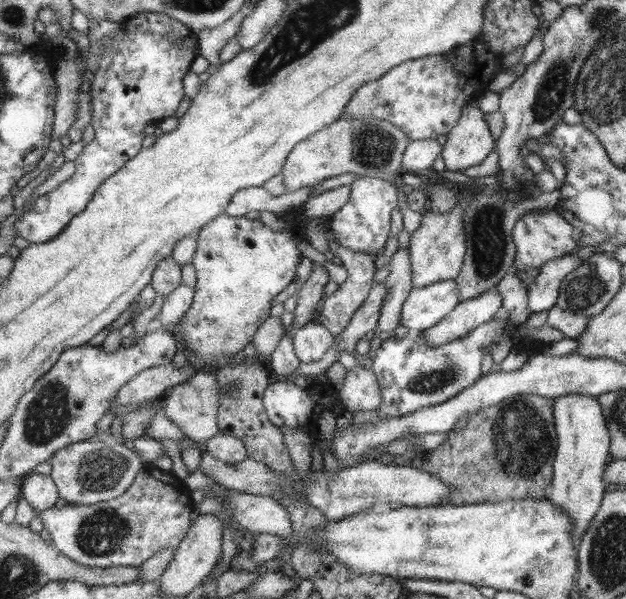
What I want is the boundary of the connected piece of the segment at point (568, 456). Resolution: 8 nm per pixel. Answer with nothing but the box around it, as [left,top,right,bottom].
[550,394,610,543]

